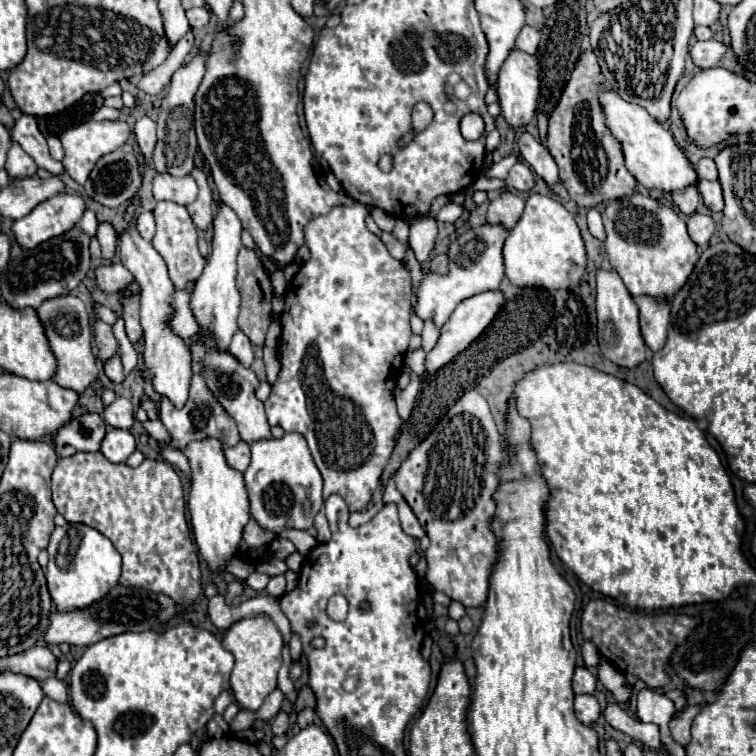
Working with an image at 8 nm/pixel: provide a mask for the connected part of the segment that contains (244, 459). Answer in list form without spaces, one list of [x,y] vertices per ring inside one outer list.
[[[238,442],[236,446],[230,446],[230,448],[226,448],[226,460],[228,460],[228,464],[232,466],[232,468],[236,468],[236,470],[240,470],[240,472],[244,472],[246,468],[248,468],[248,464],[250,464],[250,446],[246,444],[246,442]]]

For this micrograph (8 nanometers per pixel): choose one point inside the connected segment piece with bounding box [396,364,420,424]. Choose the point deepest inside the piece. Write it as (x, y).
(405, 400)

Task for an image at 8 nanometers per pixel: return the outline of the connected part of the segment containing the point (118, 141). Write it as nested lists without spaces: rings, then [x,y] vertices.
[[[93,119],[84,121],[77,126],[71,127],[70,130],[62,132],[60,134],[60,142],[62,142],[64,152],[66,152],[62,164],[64,164],[66,172],[68,172],[68,176],[72,176],[78,184],[84,184],[88,180],[90,170],[98,162],[98,158],[102,158],[104,154],[110,154],[116,148],[120,148],[122,144],[126,144],[130,140],[130,134],[132,134],[132,128],[124,120],[102,120],[102,122],[96,122]]]

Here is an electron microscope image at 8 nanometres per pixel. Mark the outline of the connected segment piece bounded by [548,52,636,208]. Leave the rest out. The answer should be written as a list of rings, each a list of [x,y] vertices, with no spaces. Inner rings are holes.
[[[594,52],[582,54],[548,120],[548,150],[560,168],[560,180],[572,200],[584,208],[630,196],[636,188],[636,178],[624,168],[620,144],[616,144],[616,138],[604,128],[604,116],[600,116],[600,104],[596,104],[596,84],[600,84],[600,80],[604,80],[604,76],[600,74]]]

